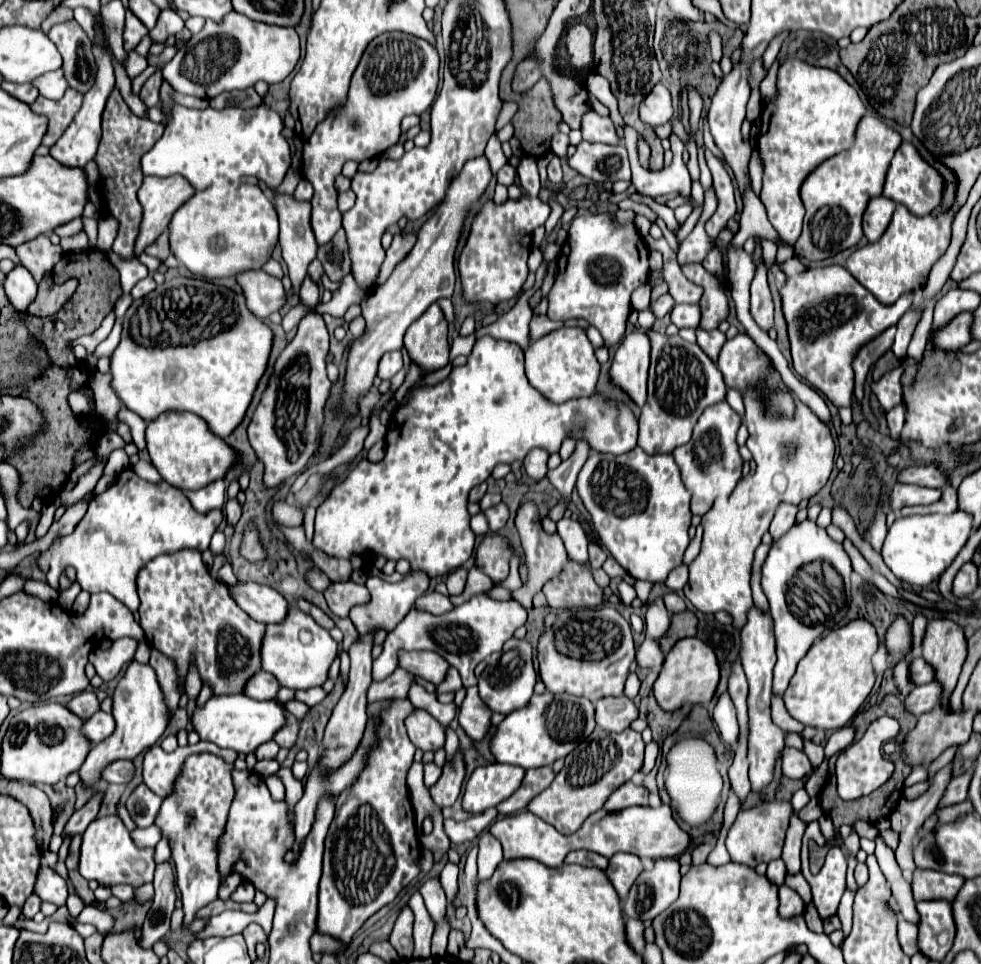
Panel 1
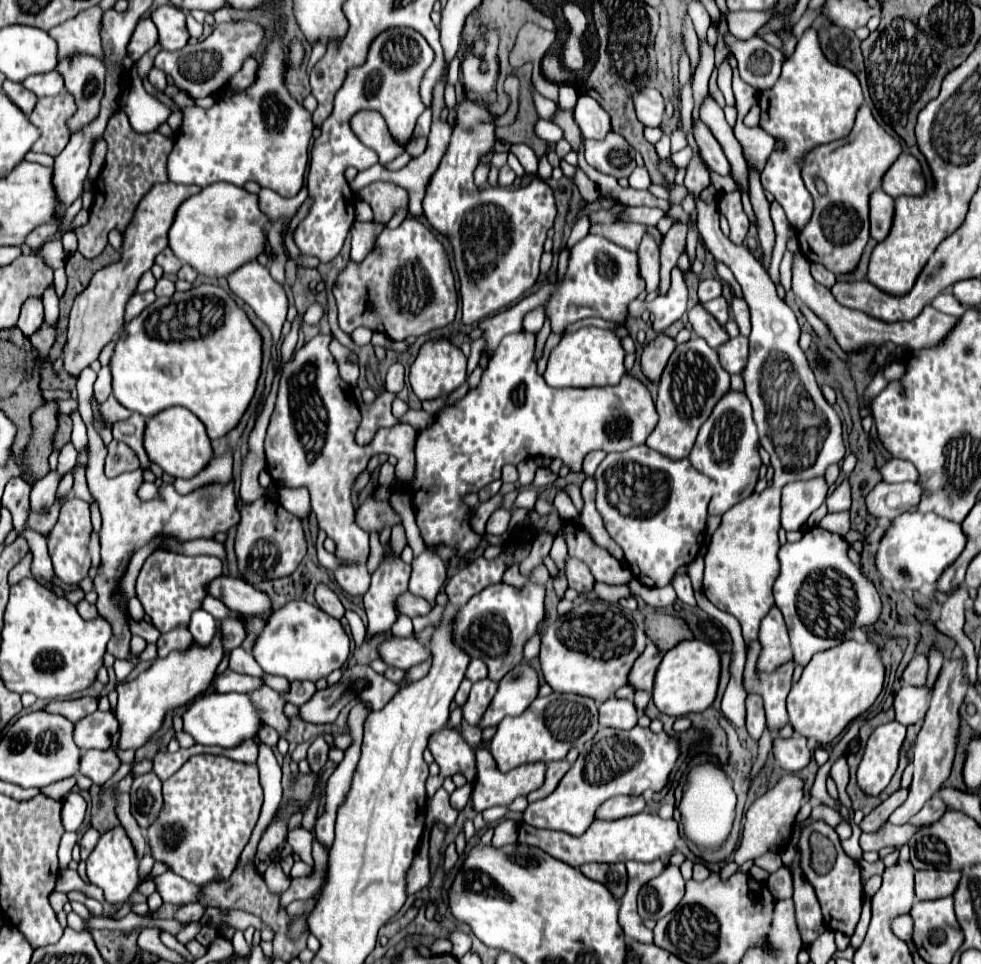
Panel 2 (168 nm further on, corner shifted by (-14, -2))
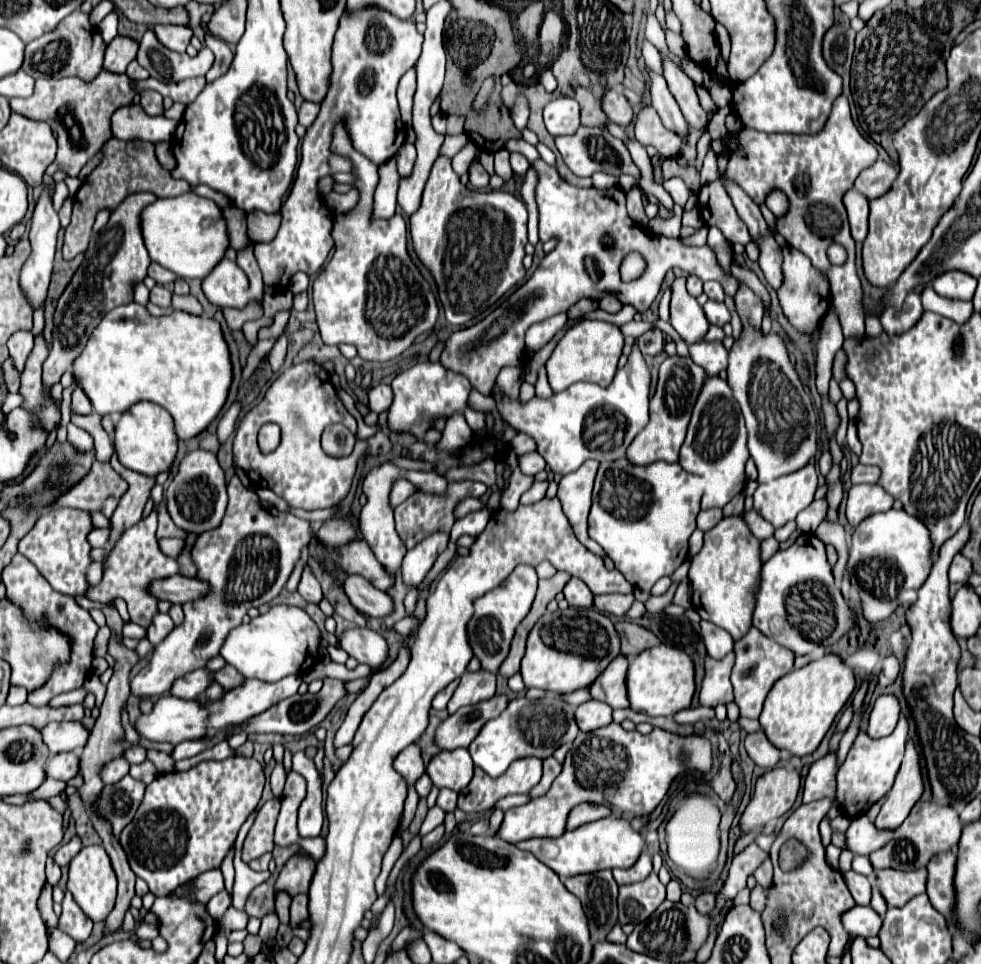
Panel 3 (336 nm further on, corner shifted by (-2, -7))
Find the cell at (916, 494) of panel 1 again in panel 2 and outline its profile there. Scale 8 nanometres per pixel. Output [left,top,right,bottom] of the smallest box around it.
[866,482,922,522]

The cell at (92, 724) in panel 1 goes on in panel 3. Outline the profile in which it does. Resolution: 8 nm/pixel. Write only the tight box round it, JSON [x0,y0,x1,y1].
[42,721,90,755]

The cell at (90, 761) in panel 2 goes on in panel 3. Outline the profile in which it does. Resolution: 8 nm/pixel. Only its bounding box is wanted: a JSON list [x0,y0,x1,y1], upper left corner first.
[46,753,80,781]

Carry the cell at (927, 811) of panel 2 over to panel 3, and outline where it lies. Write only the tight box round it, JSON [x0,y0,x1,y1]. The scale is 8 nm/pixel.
[846,815,894,855]

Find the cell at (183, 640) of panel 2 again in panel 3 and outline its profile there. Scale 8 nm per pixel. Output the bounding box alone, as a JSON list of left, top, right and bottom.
[146,613,174,647]

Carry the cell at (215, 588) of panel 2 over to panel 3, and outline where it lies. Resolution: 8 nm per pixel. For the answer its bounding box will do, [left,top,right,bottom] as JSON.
[152,575,210,603]

